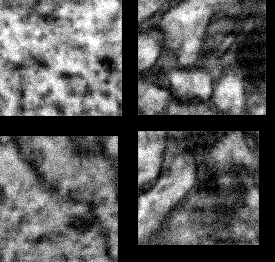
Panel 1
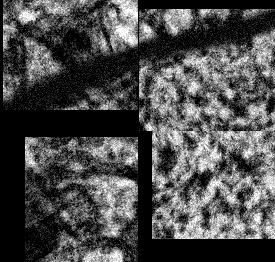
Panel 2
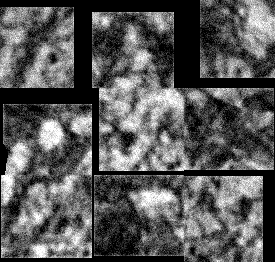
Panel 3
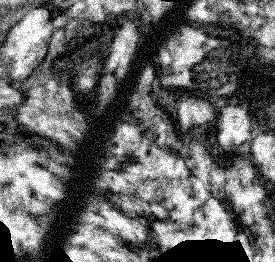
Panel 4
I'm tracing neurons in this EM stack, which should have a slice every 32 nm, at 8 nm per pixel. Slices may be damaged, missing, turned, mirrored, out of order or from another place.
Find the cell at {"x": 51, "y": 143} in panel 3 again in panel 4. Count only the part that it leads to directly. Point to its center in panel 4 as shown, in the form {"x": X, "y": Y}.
{"x": 234, "y": 122}

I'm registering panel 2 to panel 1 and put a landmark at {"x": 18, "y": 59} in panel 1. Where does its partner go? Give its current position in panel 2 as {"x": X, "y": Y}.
{"x": 245, "y": 157}

